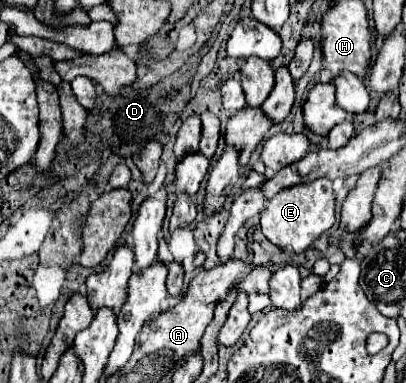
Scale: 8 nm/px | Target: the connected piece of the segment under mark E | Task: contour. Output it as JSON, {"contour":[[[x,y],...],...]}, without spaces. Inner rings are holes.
{"contour":[[[318,178],[310,184],[298,184],[292,188],[286,188],[282,192],[278,192],[272,200],[268,200],[266,210],[262,212],[262,220],[260,220],[260,228],[264,232],[264,236],[284,248],[290,246],[296,254],[304,252],[320,234],[324,234],[326,230],[332,228],[334,224],[334,190],[332,190],[332,180],[328,178]]]}

